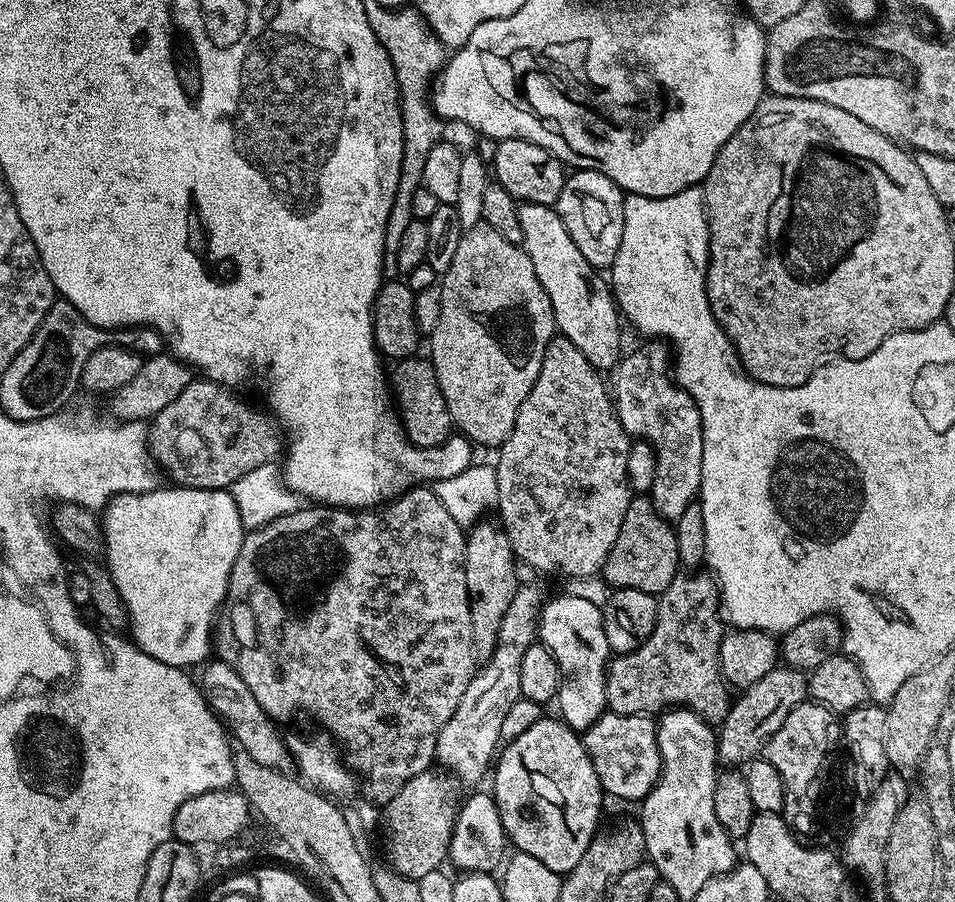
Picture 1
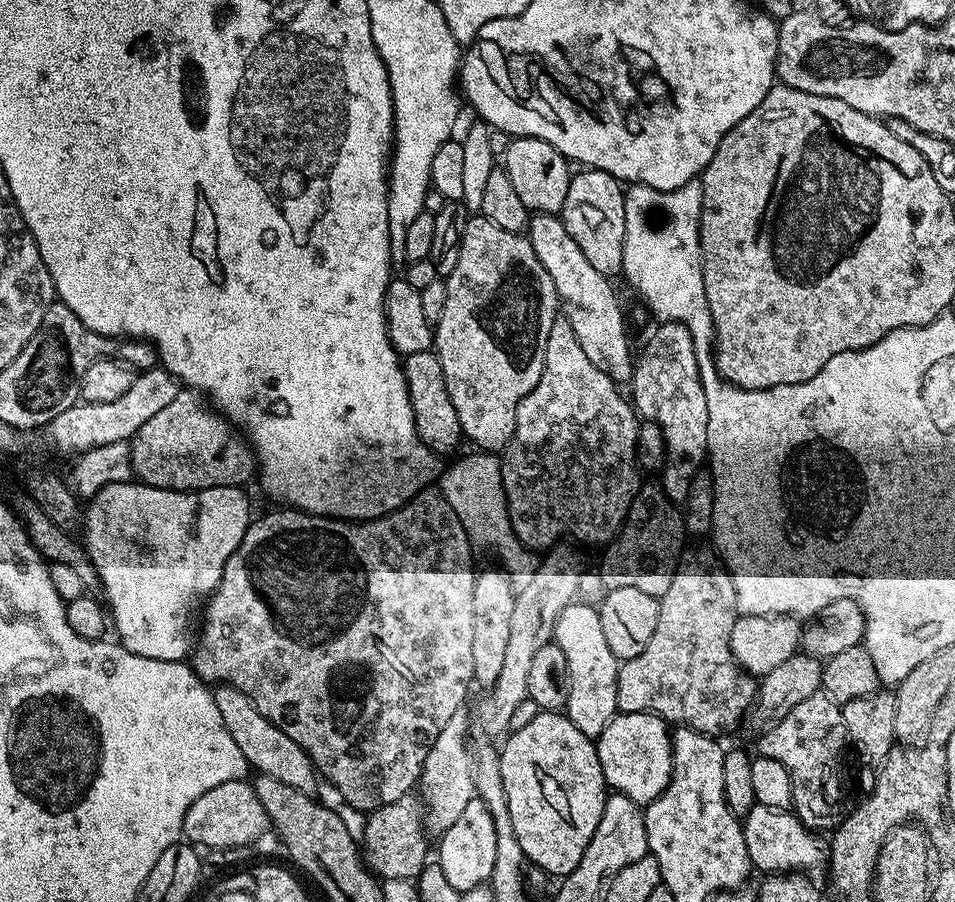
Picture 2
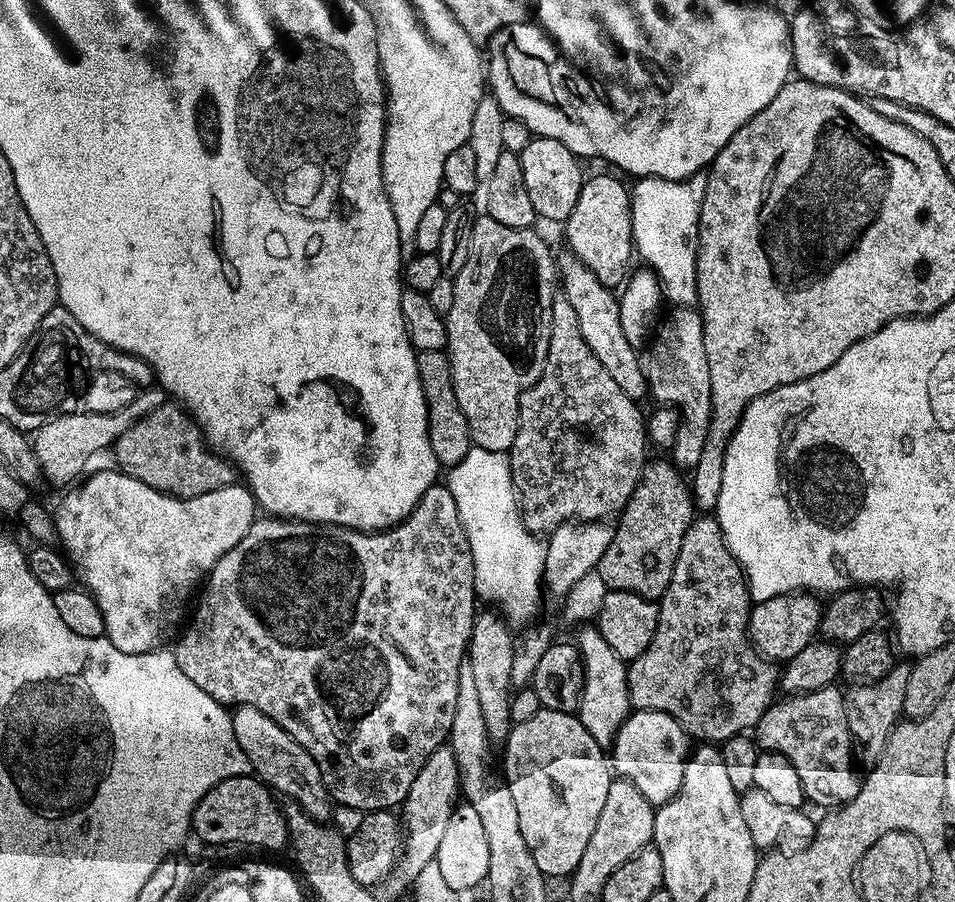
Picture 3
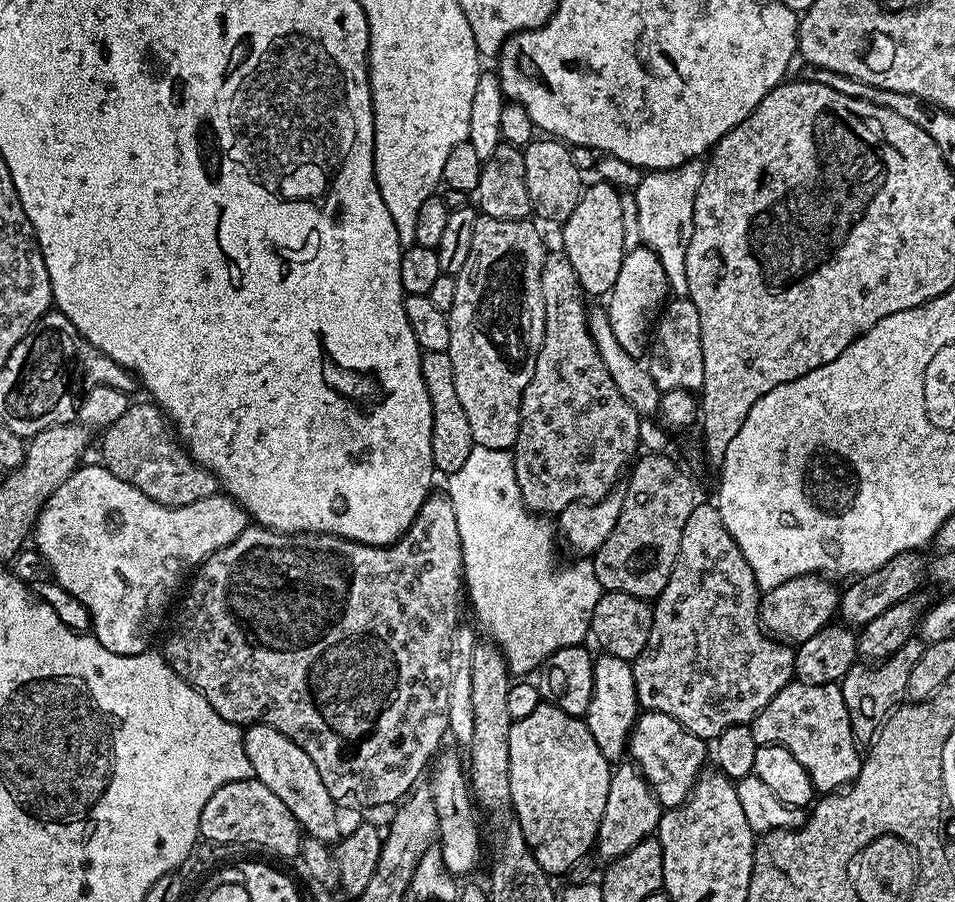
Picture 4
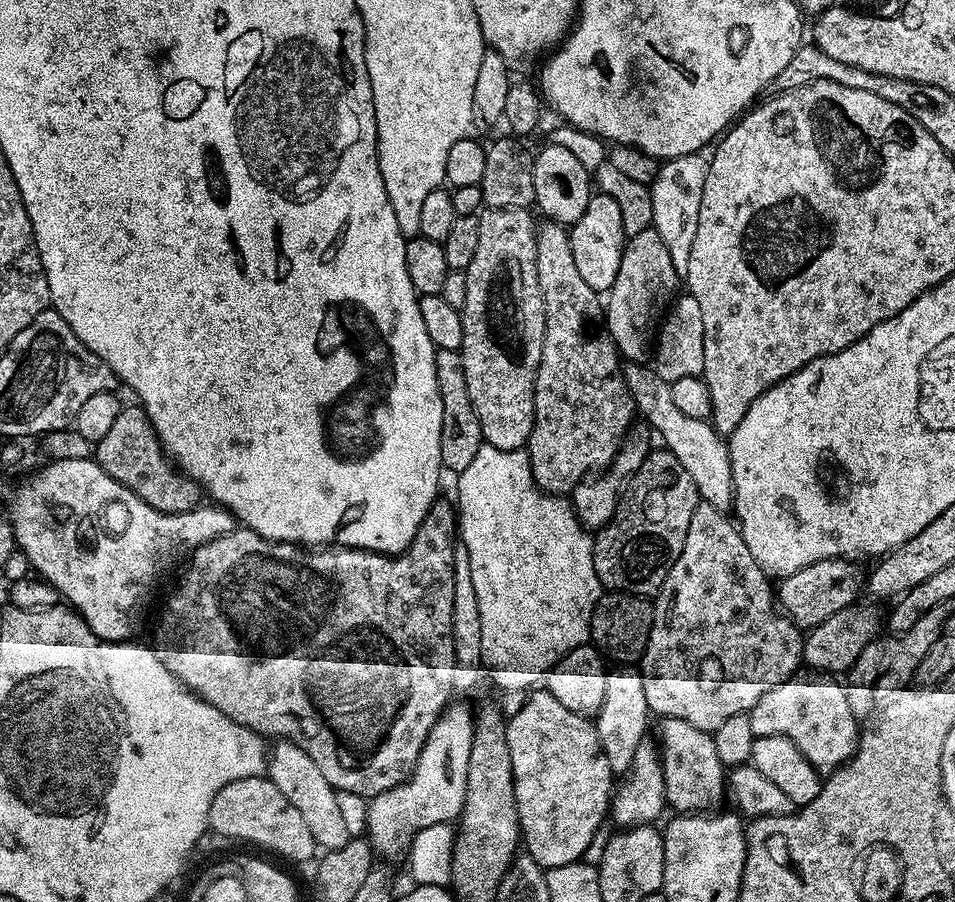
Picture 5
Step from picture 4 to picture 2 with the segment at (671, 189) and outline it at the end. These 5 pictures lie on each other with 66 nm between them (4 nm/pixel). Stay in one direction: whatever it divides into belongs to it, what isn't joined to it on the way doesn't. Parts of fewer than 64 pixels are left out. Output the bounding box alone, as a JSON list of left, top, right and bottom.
[622,179,714,354]

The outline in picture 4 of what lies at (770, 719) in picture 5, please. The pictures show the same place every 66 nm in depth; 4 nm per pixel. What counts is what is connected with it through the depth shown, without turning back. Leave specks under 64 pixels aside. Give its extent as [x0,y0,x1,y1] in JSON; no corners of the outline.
[750,679,862,794]

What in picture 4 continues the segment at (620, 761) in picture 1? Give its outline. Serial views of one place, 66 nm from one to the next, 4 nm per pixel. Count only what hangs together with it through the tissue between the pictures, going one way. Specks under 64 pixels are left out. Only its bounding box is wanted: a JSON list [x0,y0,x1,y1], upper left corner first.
[627,711,706,809]

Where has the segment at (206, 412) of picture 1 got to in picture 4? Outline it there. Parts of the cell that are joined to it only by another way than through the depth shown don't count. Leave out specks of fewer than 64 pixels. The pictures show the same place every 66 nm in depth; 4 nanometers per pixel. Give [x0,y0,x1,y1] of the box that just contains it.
[100,402,218,508]

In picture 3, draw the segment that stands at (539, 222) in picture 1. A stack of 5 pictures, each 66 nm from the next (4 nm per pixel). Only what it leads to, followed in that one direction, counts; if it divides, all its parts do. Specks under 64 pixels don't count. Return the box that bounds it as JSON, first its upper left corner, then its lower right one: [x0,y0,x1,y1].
[558,254,649,402]

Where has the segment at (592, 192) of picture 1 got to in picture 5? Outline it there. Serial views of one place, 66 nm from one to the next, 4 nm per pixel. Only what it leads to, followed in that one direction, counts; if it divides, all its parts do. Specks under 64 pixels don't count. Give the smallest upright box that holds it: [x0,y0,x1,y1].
[568,194,626,294]

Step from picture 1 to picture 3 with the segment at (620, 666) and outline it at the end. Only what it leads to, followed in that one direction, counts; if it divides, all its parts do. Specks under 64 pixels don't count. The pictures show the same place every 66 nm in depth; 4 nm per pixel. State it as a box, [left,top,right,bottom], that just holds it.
[628,514,778,742]

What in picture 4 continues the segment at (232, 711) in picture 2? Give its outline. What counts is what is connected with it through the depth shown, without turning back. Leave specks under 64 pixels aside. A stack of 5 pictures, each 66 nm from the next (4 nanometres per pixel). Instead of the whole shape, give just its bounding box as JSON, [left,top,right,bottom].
[243,724,340,846]

